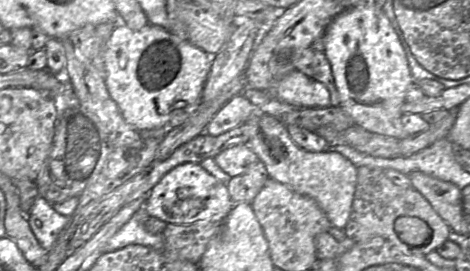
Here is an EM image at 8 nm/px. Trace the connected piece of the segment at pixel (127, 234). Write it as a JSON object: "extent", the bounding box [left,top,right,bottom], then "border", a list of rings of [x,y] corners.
{"extent":[105,205,164,252],"border":[[[142,205],[107,243],[105,252],[114,252],[129,245],[142,245],[162,250],[164,238],[162,233],[151,233],[145,228],[145,222],[150,218]]]}

